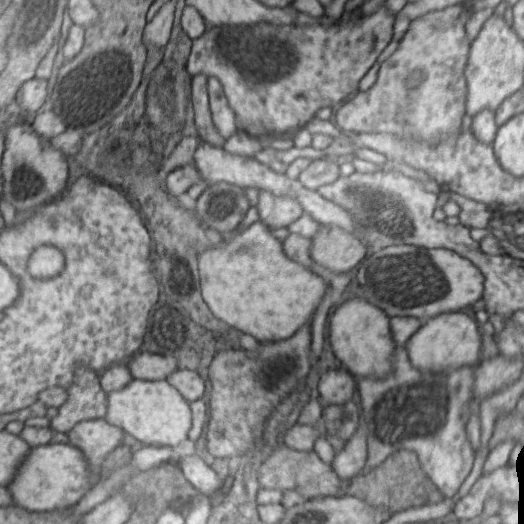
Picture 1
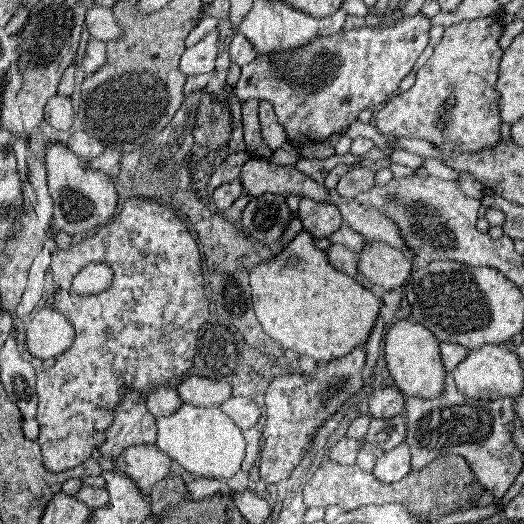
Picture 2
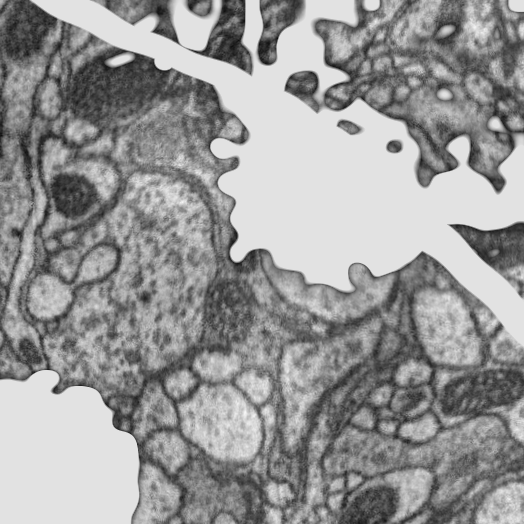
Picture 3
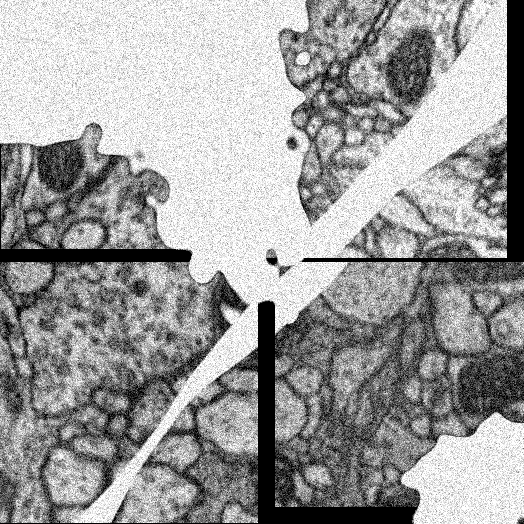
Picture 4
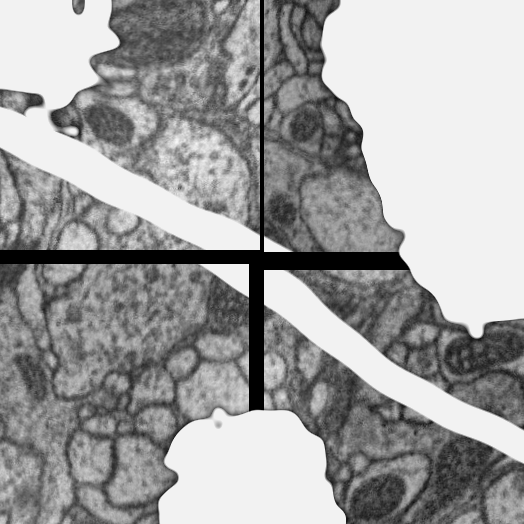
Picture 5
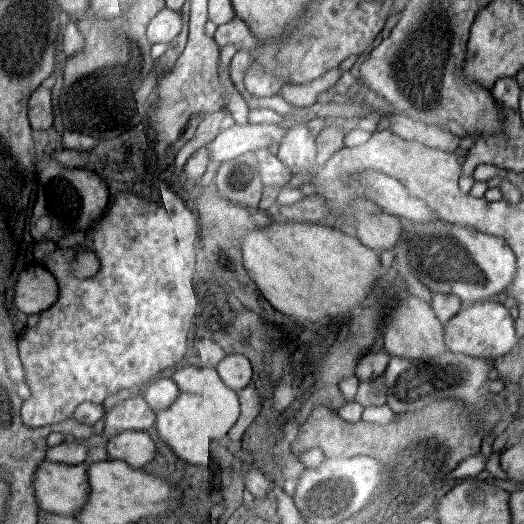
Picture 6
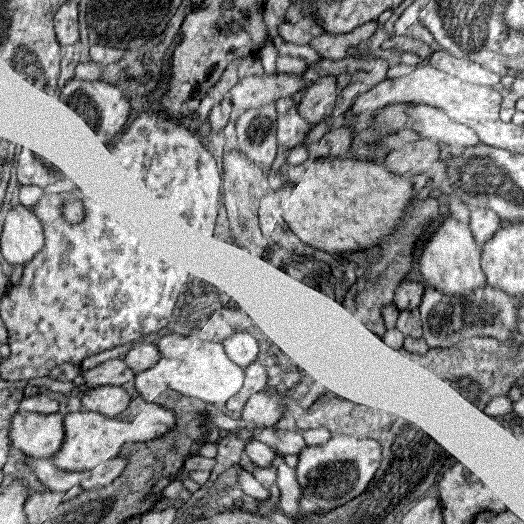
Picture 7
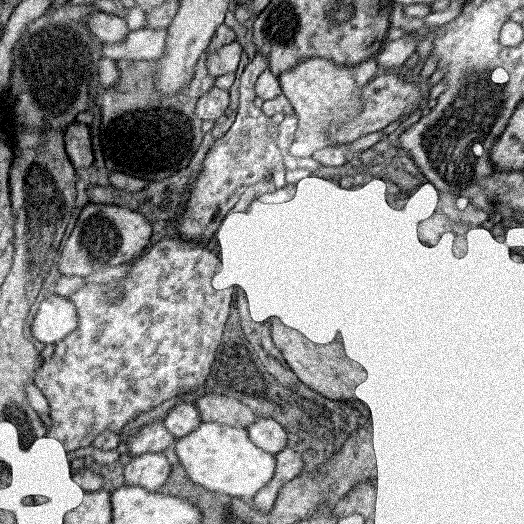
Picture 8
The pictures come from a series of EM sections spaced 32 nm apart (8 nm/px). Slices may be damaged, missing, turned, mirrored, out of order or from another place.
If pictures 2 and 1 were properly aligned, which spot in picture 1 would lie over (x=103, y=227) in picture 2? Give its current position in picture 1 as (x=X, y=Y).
(x=51, y=205)

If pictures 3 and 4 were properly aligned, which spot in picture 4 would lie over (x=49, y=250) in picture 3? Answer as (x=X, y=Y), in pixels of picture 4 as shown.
(x=30, y=219)

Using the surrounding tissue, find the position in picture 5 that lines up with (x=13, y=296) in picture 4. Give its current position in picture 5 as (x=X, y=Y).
(x=44, y=287)

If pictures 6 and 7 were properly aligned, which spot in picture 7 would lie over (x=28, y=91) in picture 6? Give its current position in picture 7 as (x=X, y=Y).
(x=58, y=4)

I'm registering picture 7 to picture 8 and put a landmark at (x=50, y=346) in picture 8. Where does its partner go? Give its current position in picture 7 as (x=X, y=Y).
(x=20, y=269)

